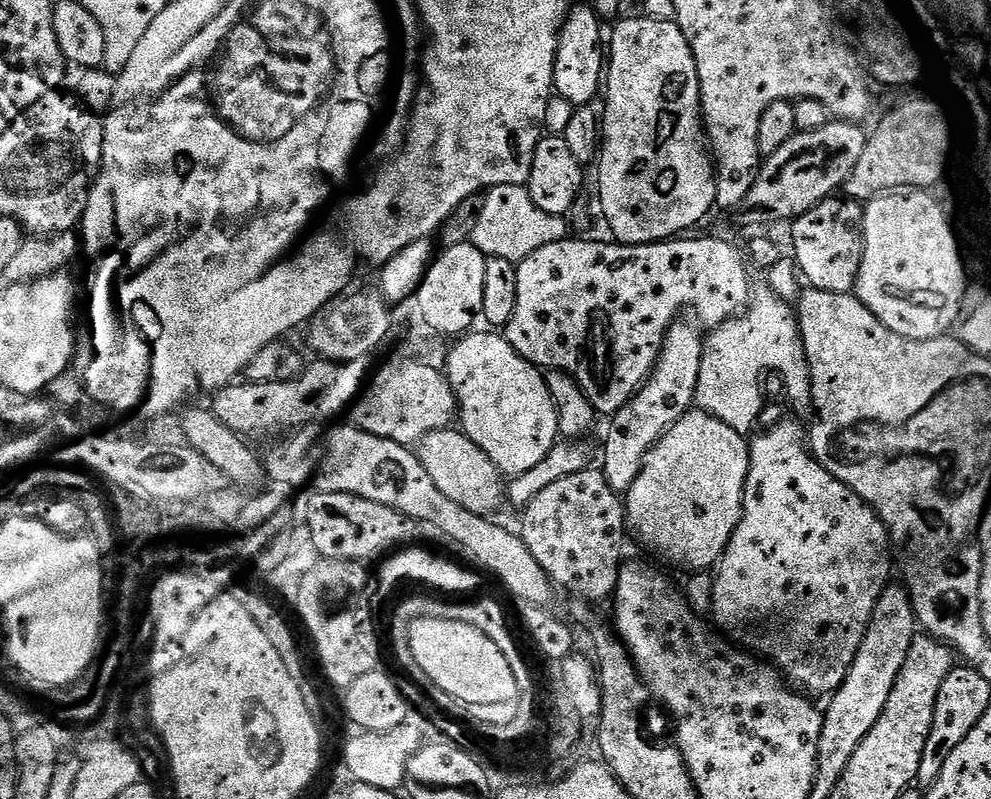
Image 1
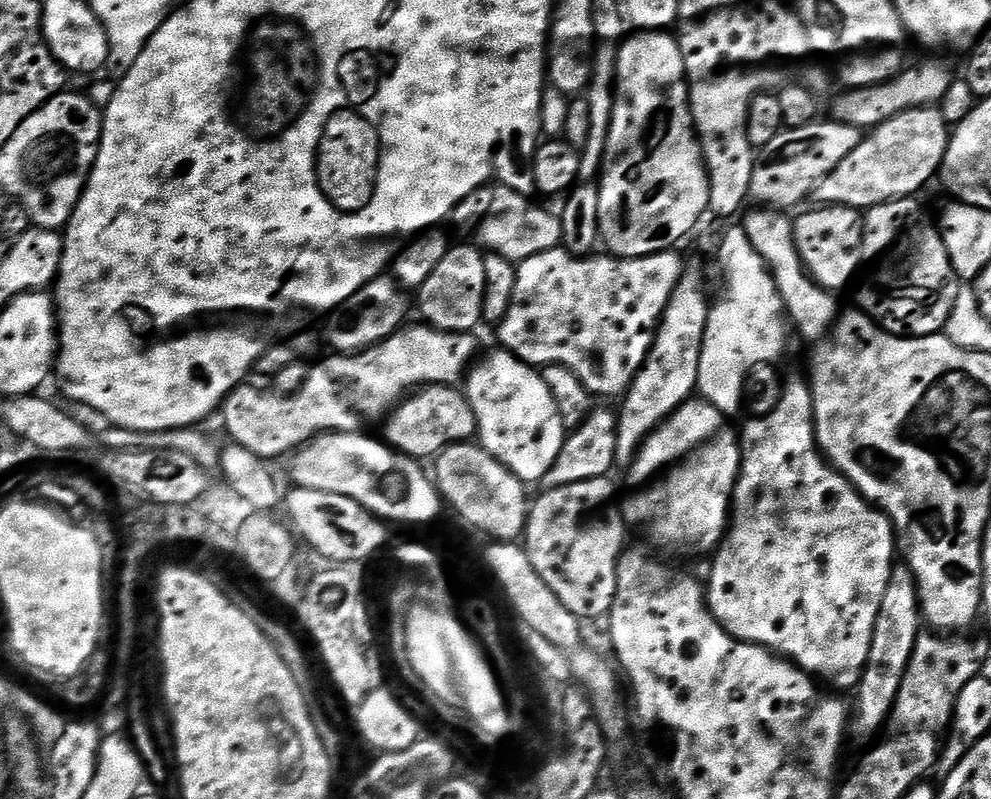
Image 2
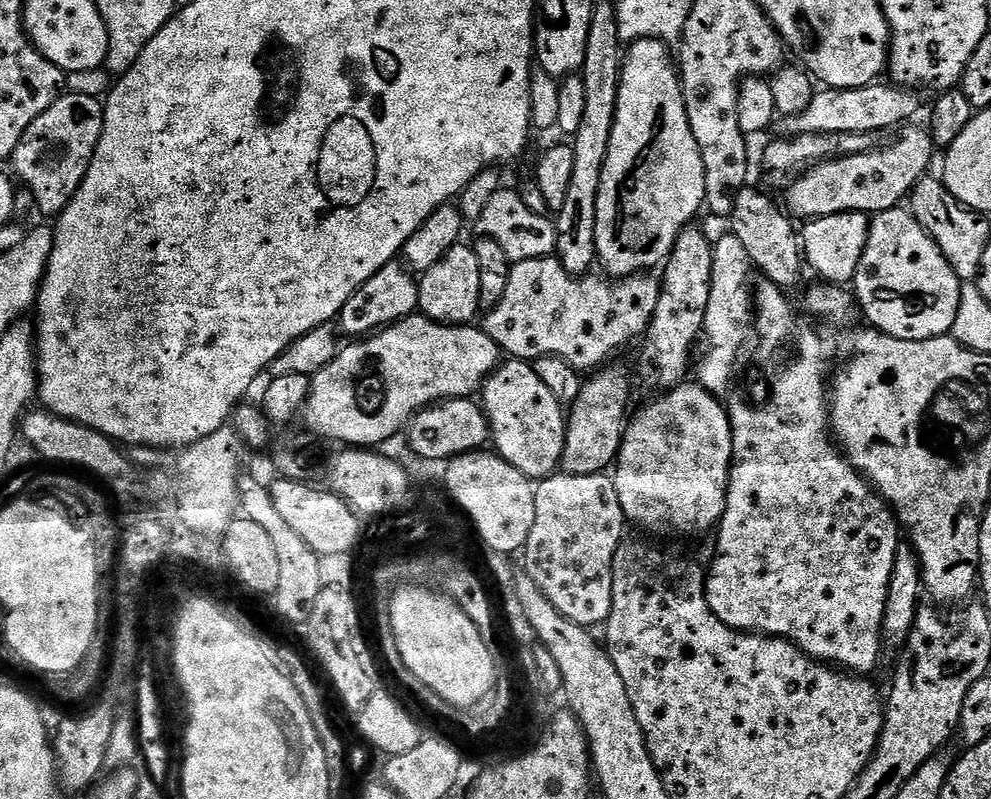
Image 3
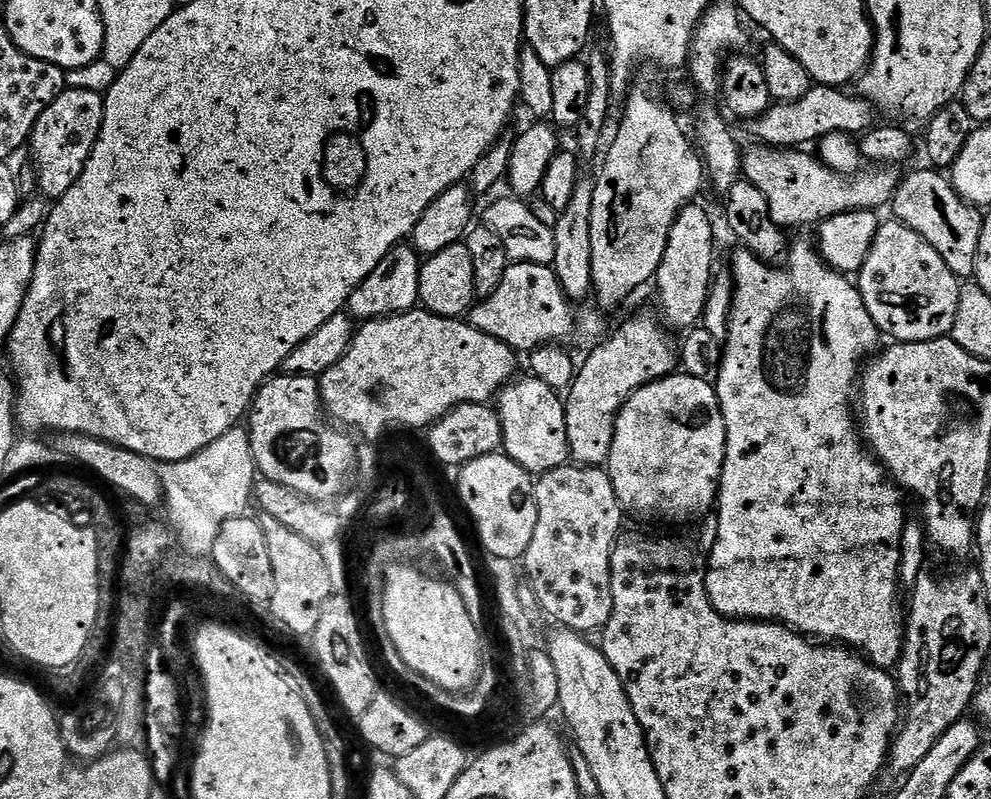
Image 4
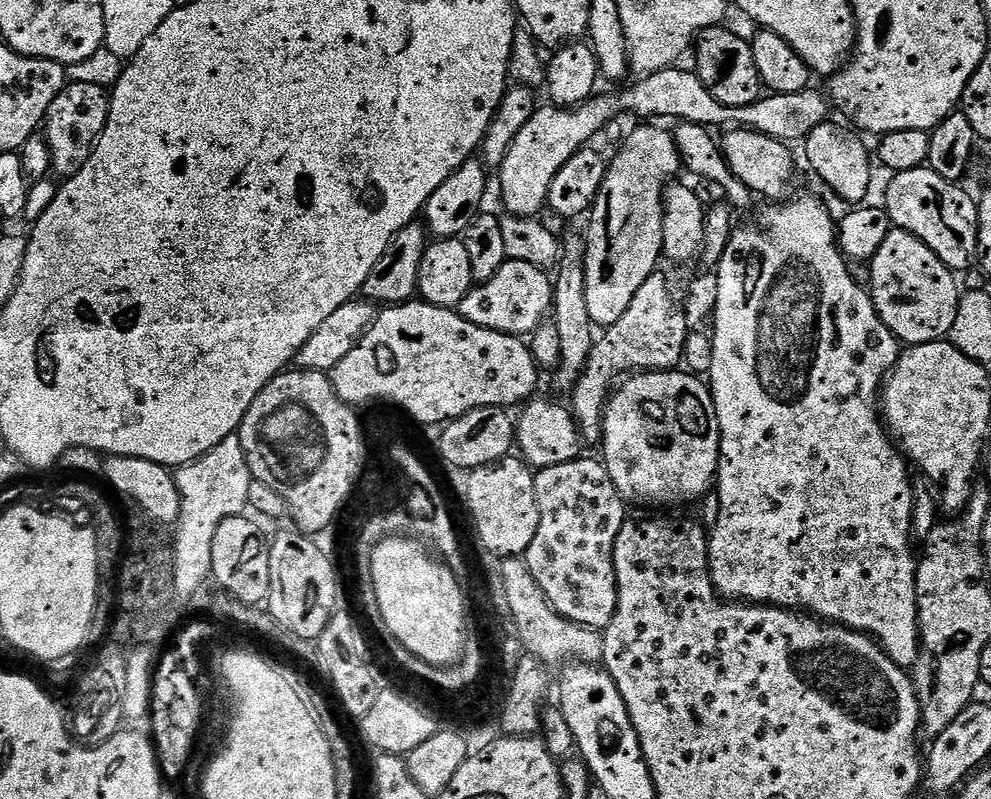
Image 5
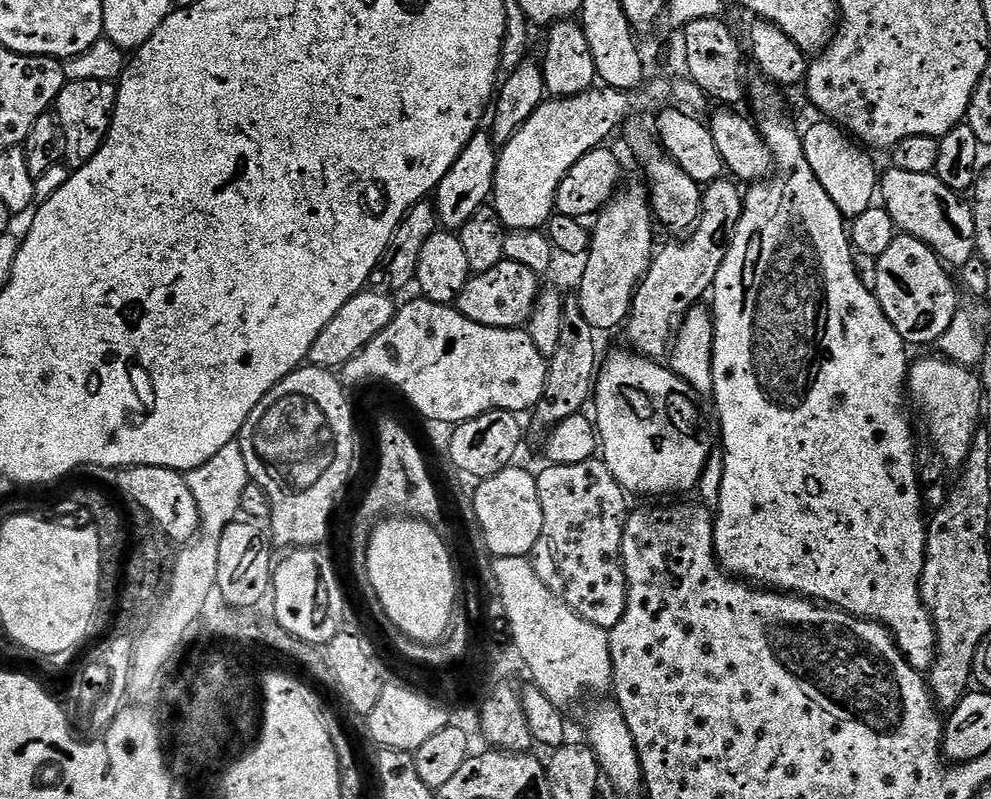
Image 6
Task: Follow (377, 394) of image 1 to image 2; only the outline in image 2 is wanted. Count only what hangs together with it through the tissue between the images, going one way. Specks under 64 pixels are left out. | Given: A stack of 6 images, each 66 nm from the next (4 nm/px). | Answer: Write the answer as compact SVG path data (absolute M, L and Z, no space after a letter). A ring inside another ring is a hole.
M429 384L413 391L392 409L384 426L383 439L417 462L424 462L427 456L435 458L443 448L471 441L476 436L476 419L467 395L459 387L447 384Z

